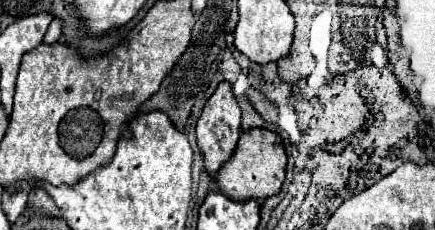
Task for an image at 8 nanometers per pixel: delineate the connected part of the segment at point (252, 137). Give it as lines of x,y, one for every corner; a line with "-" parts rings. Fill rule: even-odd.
252,128
242,132
230,160
224,162
214,176
214,180
220,186
220,192
236,202
244,202
250,198
266,200
268,196
280,192
284,178
286,178
286,152
282,146
282,138
266,128

